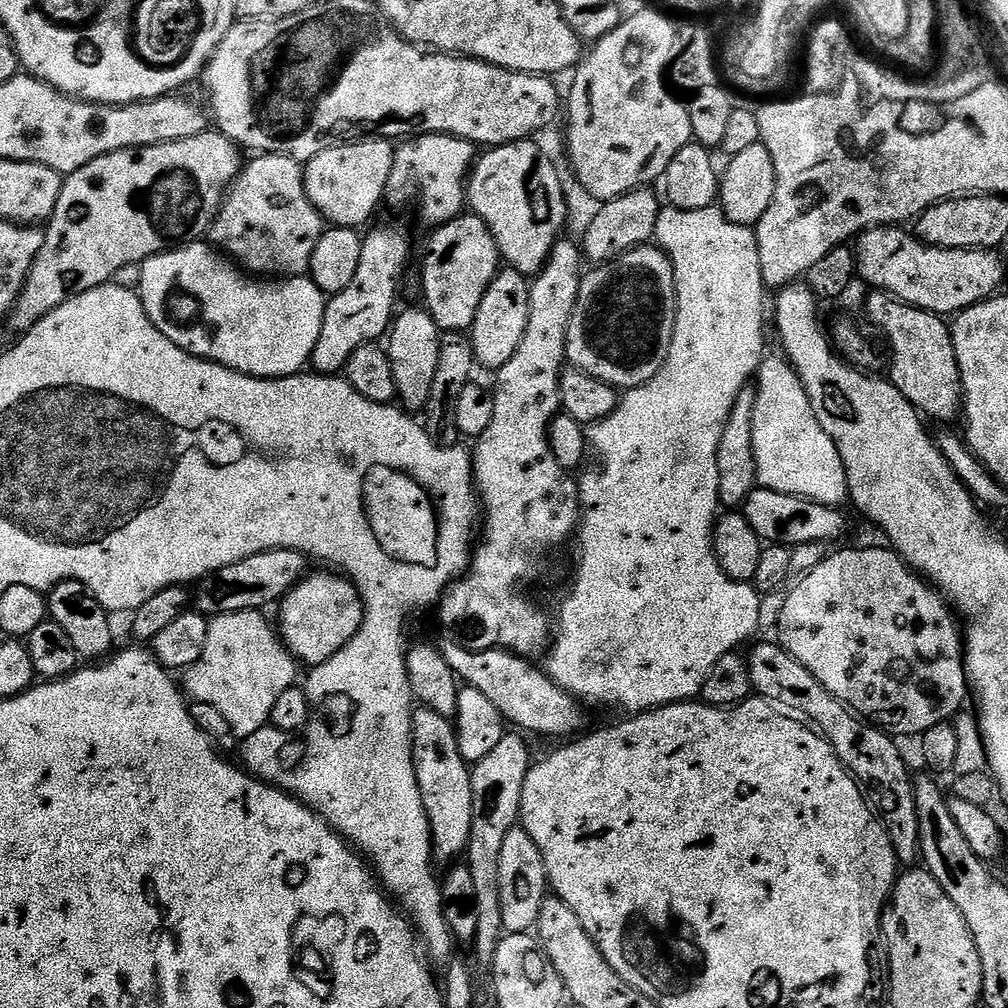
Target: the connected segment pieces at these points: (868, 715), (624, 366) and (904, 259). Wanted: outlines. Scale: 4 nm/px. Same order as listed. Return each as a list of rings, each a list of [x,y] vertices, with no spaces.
[[[844,548],[841,552],[834,553],[833,556],[832,553],[825,555],[824,560],[818,562],[818,566],[814,566],[814,570],[807,572],[801,580],[795,581],[787,589],[788,597],[785,598],[784,605],[780,608],[778,643],[794,659],[802,662],[802,666],[806,666],[806,670],[810,670],[810,674],[814,674],[814,678],[818,678],[820,685],[835,700],[843,702],[851,712],[856,713],[857,717],[863,718],[869,724],[875,724],[876,727],[884,729],[893,737],[913,736],[913,738],[919,738],[926,730],[930,730],[930,726],[938,726],[951,721],[952,715],[963,706],[964,699],[966,701],[969,699],[968,676],[964,672],[962,628],[956,625],[957,617],[948,601],[923,576],[913,572],[905,564],[903,558],[896,555],[895,551],[884,548]]]
[[[659,246],[631,248],[626,254],[619,256],[617,260],[610,260],[606,264],[597,264],[591,270],[593,272],[585,271],[583,273],[576,305],[570,318],[568,337],[566,338],[567,363],[580,372],[585,372],[594,378],[598,378],[602,382],[611,384],[612,387],[617,390],[627,390],[629,388],[642,386],[647,380],[654,378],[654,374],[658,374],[658,370],[670,350],[670,342],[674,334],[674,322],[676,321],[676,283],[674,282],[674,268],[668,260],[668,253],[663,252]]]
[[[900,226],[869,228],[868,231],[861,232],[855,241],[856,271],[859,279],[864,279],[869,284],[869,289],[887,292],[889,296],[901,300],[904,304],[912,304],[915,308],[935,312],[945,318],[957,312],[964,312],[975,304],[981,304],[983,300],[991,300],[1001,291],[1004,260],[999,256],[999,251],[987,248],[932,248],[911,231],[904,231],[908,230]]]

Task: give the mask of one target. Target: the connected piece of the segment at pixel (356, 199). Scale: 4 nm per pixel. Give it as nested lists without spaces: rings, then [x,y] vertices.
[[[365,138],[350,144],[327,148],[303,165],[306,194],[329,225],[337,228],[363,229],[363,224],[375,214],[376,207],[385,203],[384,191],[388,185],[393,162],[394,144],[388,138]]]

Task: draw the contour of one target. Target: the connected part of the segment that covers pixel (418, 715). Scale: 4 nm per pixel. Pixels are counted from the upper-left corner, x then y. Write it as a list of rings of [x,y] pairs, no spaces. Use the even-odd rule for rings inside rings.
[[[423,706],[417,707],[412,713],[412,761],[414,762],[414,770],[418,778],[418,790],[422,790],[422,806],[426,806],[426,818],[430,822],[430,830],[432,831],[432,855],[437,861],[440,860],[445,866],[451,865],[453,862],[459,861],[461,857],[467,853],[468,843],[470,842],[470,822],[474,818],[474,794],[472,793],[472,774],[470,765],[462,758],[462,754],[458,750],[458,740],[456,738],[456,729],[453,721],[442,714],[434,714],[434,710]]]

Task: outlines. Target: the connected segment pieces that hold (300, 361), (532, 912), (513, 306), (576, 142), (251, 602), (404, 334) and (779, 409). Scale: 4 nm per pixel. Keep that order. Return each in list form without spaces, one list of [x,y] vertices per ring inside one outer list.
[[[204,242],[185,244],[174,249],[173,252],[163,252],[144,261],[138,295],[150,322],[154,322],[154,326],[158,326],[158,330],[162,330],[162,334],[166,334],[166,338],[170,338],[170,342],[174,342],[174,346],[186,350],[191,356],[200,356],[203,360],[213,360],[215,364],[233,368],[235,372],[241,372],[247,376],[256,376],[259,380],[280,380],[283,376],[295,376],[303,373],[309,367],[314,346],[318,346],[318,334],[322,334],[322,318],[326,303],[326,294],[308,276],[253,278],[247,271],[237,267],[231,259],[221,255],[215,247]]]
[[[517,826],[506,834],[502,854],[498,861],[498,886],[502,890],[502,922],[505,933],[531,933],[538,922],[538,910],[542,910],[544,897],[549,895],[548,875],[534,838],[526,834],[523,826]]]
[[[505,267],[496,273],[494,282],[490,282],[490,290],[486,290],[486,298],[482,298],[482,306],[478,306],[478,314],[470,329],[472,354],[477,365],[489,368],[492,374],[500,371],[510,358],[514,358],[514,350],[522,346],[522,338],[526,334],[526,322],[530,322],[530,280],[513,268]]]
[[[636,12],[633,16],[625,15],[617,28],[614,30],[610,30],[610,34],[606,34],[601,40],[595,41],[591,45],[592,48],[589,50],[587,49],[586,55],[581,59],[578,67],[575,69],[574,75],[576,77],[572,80],[572,89],[569,92],[566,92],[566,116],[568,112],[568,118],[566,117],[566,129],[567,129],[567,147],[566,147],[566,154],[568,154],[569,158],[572,159],[572,168],[576,171],[576,176],[580,179],[580,184],[582,187],[585,188],[586,191],[589,192],[590,195],[596,199],[596,202],[607,202],[613,200],[614,198],[618,198],[619,196],[624,196],[628,192],[632,192],[635,188],[639,188],[641,186],[648,186],[651,185],[653,182],[651,180],[659,181],[661,177],[664,175],[664,171],[666,170],[666,166],[670,166],[670,158],[674,158],[674,154],[678,154],[678,150],[682,150],[682,146],[686,146],[687,144],[693,143],[692,138],[692,127],[690,126],[690,114],[688,113],[687,107],[683,103],[680,104],[678,101],[675,100],[674,97],[668,93],[668,88],[664,85],[664,76],[666,80],[666,73],[669,71],[670,65],[675,61],[678,55],[678,44],[676,48],[676,28],[674,25],[671,24],[670,21],[667,20],[666,17],[663,16],[660,12]]]
[[[271,548],[269,552],[254,554],[250,558],[242,558],[242,562],[234,562],[234,566],[226,566],[214,574],[204,577],[194,588],[195,611],[205,616],[221,616],[234,614],[242,610],[268,610],[268,607],[279,605],[284,595],[309,571],[309,557],[294,550]]]
[[[423,307],[408,308],[402,312],[393,319],[391,329],[387,333],[386,351],[390,358],[390,366],[394,370],[399,403],[408,410],[413,410],[412,408],[423,410],[428,407],[430,390],[434,386],[434,373],[438,371],[442,333],[432,315]]]
[[[765,355],[754,377],[754,391],[752,446],[757,485],[831,508],[847,505],[850,500],[848,479],[838,446],[834,446],[830,434],[822,430],[822,422],[818,422],[814,414],[814,406],[810,406],[810,398],[798,374],[783,355]]]

